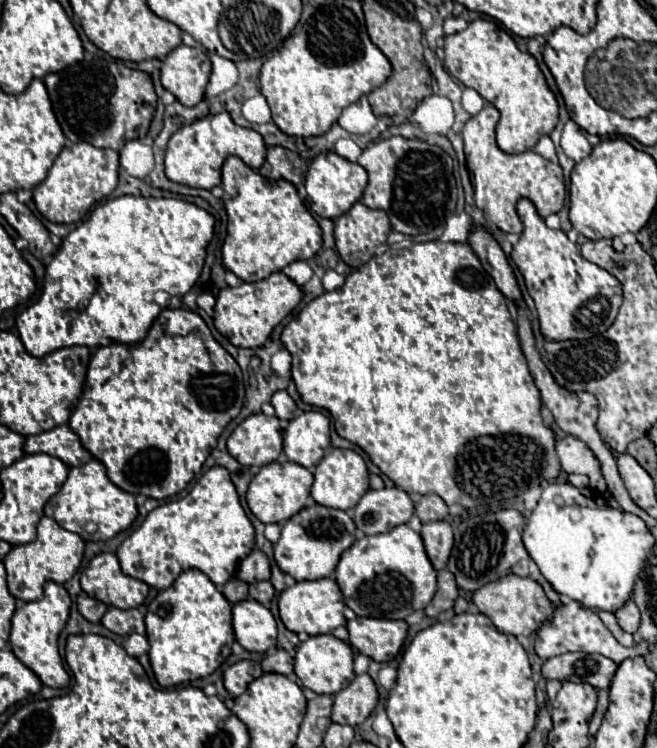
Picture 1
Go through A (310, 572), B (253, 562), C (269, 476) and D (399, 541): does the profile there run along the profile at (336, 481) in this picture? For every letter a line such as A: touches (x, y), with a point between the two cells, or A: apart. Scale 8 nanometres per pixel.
A: touches (332, 508)
B: apart
C: touches (313, 482)
D: apart

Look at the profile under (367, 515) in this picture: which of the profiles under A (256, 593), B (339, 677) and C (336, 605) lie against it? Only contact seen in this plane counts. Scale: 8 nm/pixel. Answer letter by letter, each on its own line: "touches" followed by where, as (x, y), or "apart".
A: apart
B: apart
C: apart

